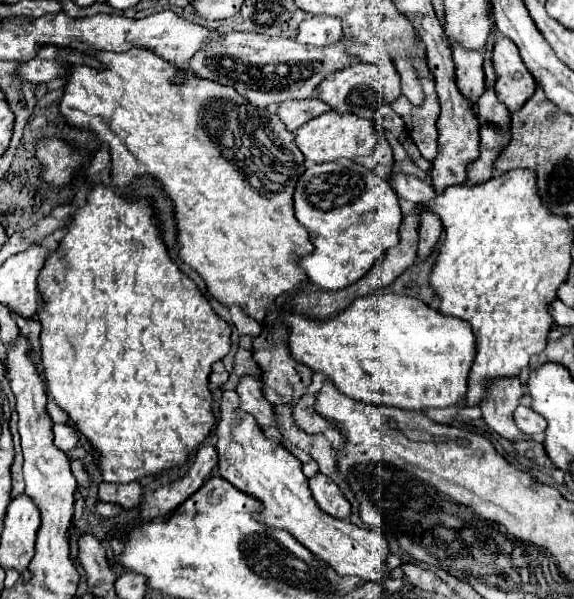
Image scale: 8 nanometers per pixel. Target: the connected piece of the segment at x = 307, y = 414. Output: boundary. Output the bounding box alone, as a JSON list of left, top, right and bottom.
[294,394,334,434]

